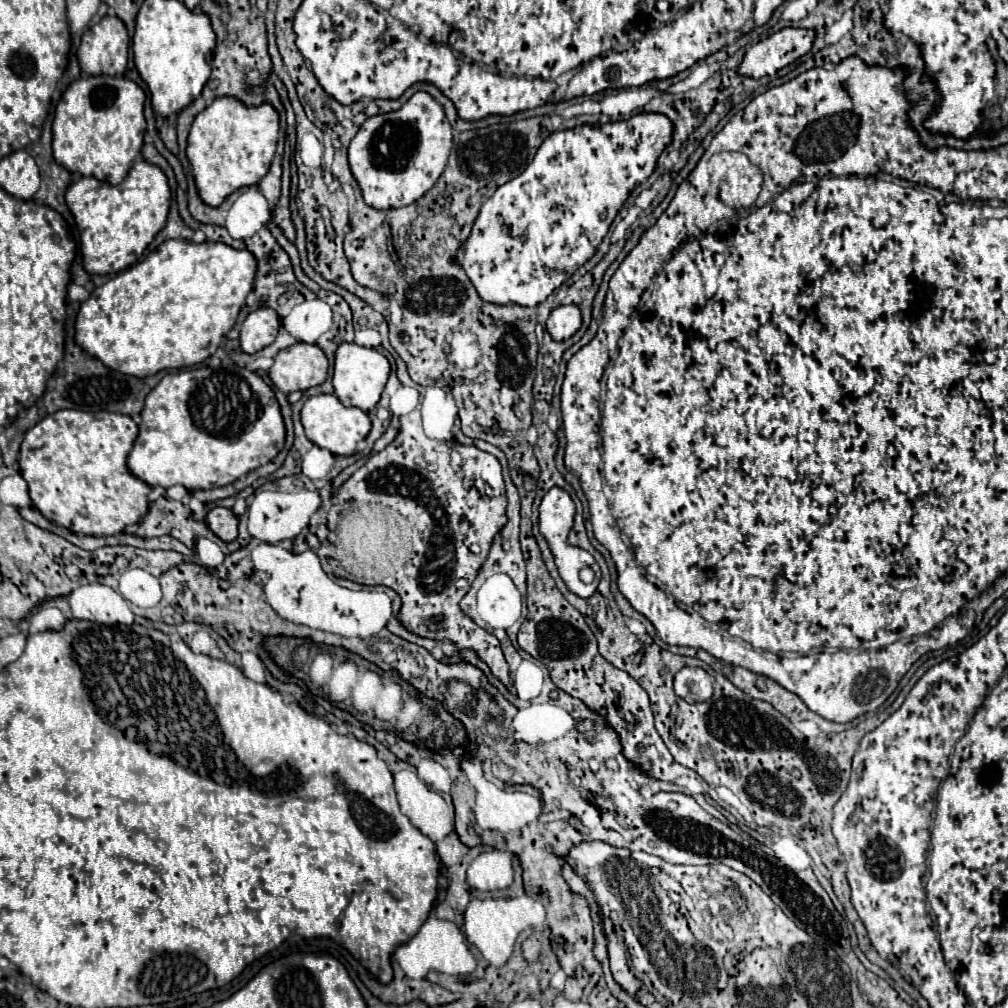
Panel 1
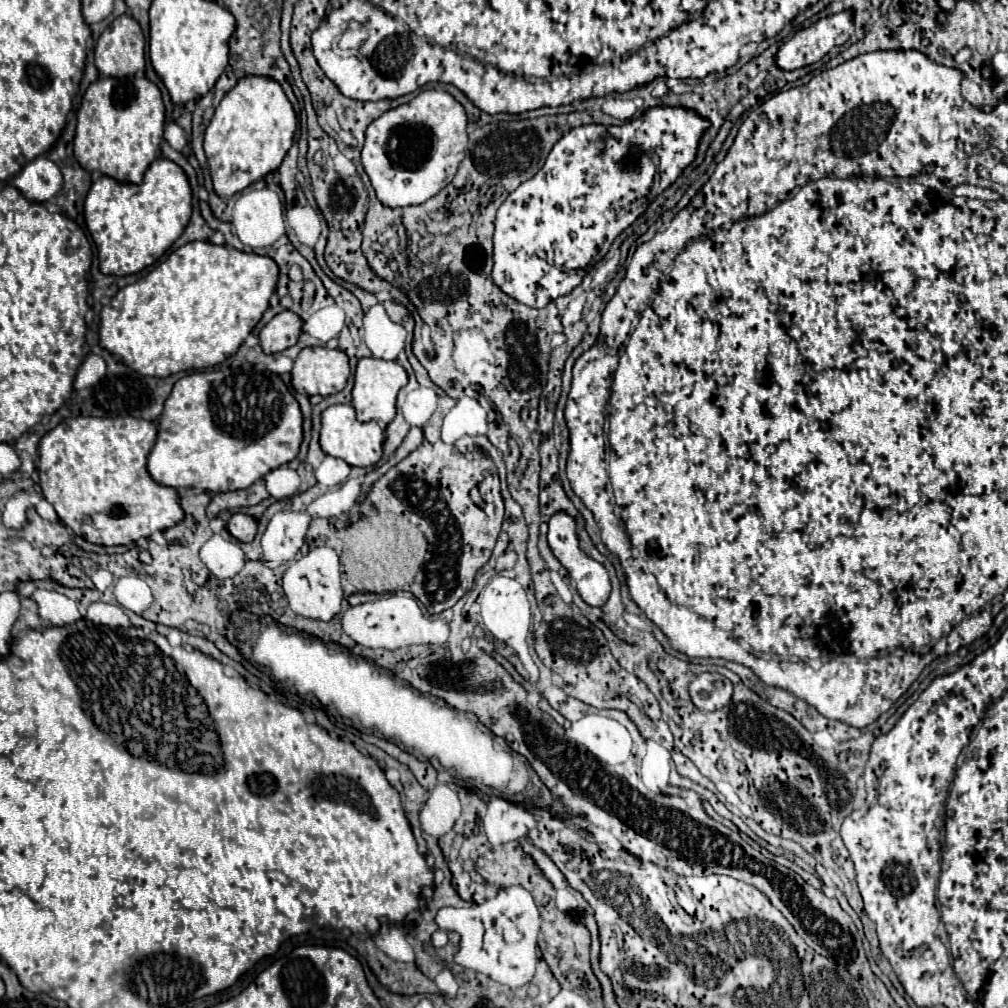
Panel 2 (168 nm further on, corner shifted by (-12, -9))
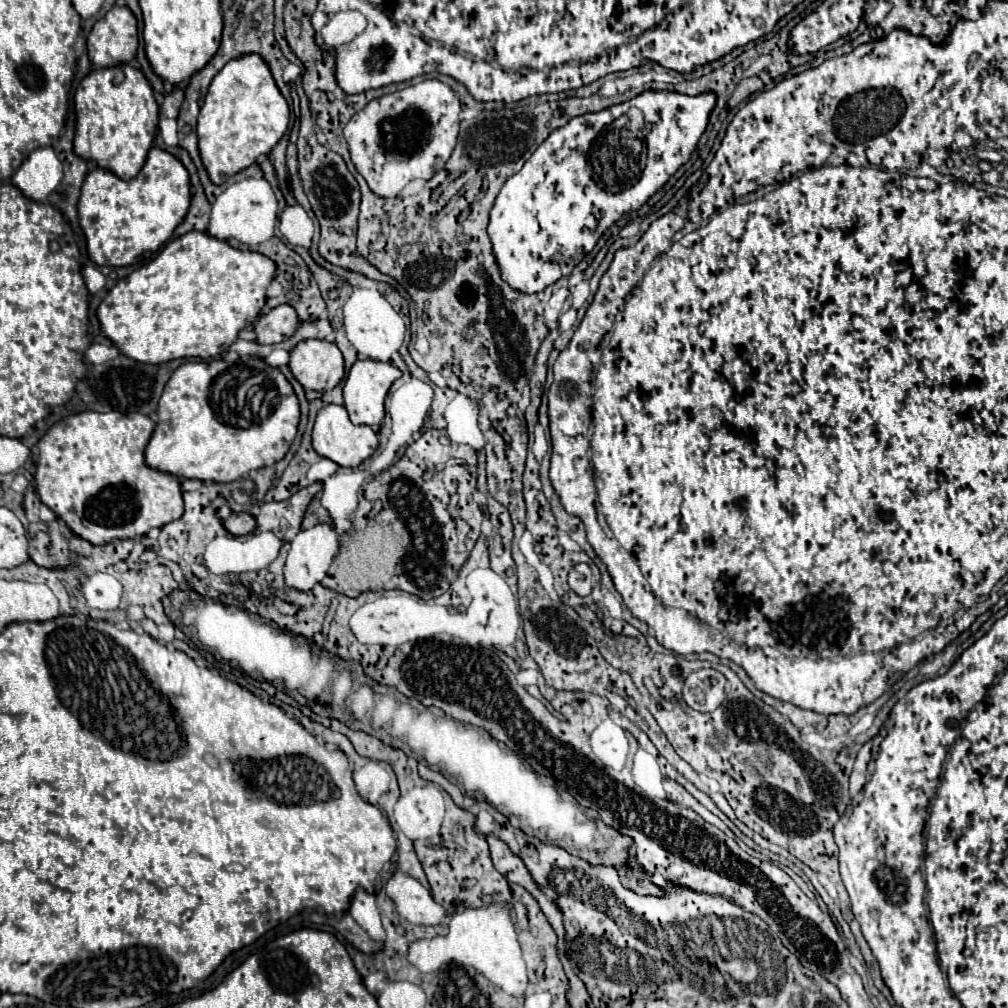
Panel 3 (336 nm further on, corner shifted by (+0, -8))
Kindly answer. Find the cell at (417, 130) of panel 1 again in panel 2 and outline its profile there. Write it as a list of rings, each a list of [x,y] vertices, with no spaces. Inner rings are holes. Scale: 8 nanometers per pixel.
[[[422,91],[410,103],[382,113],[366,127],[362,165],[376,197],[386,207],[420,205],[444,189],[456,175],[468,145],[468,117],[448,91]]]

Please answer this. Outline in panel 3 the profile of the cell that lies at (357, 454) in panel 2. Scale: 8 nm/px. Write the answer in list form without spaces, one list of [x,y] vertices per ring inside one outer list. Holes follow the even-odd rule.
[[[328,404],[324,406],[314,422],[314,430],[312,430],[312,446],[314,450],[336,462],[338,466],[348,466],[348,468],[356,468],[360,466],[366,458],[370,458],[378,446],[378,436],[370,426],[354,426],[346,414],[344,406],[336,406],[336,404]]]

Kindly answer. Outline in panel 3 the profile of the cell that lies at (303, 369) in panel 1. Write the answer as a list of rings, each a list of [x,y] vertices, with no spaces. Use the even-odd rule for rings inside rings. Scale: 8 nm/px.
[[[302,340],[290,352],[292,376],[306,388],[326,392],[344,378],[344,360],[336,344],[324,340]]]

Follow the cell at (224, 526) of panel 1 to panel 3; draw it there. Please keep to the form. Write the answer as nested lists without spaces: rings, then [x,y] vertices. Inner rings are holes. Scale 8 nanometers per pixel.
[[[240,512],[240,514],[230,514],[230,518],[224,520],[224,528],[234,534],[234,536],[244,536],[244,534],[250,534],[254,532],[256,528],[256,520],[252,514],[246,514],[246,512]]]

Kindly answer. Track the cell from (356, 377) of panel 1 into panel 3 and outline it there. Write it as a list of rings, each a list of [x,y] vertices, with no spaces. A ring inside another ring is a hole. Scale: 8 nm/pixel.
[[[356,360],[354,366],[348,372],[346,384],[344,384],[344,408],[348,410],[352,424],[368,424],[368,426],[380,426],[384,418],[384,398],[392,386],[394,380],[398,380],[402,374],[400,370],[390,362],[378,362],[378,360]]]

